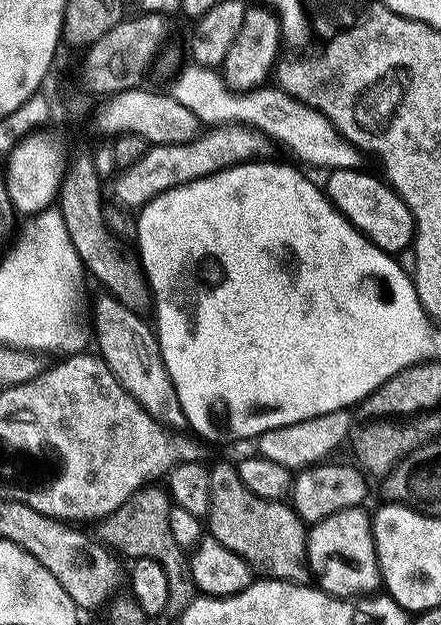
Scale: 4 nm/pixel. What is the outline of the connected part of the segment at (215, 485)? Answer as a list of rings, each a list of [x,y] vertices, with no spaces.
[[[232,462],[209,468],[211,501],[208,514],[209,538],[220,541],[236,557],[253,569],[263,580],[279,579],[281,583],[305,584],[311,578],[306,561],[307,524],[303,523],[289,502],[264,501],[256,497],[248,485],[240,481],[240,473]]]

